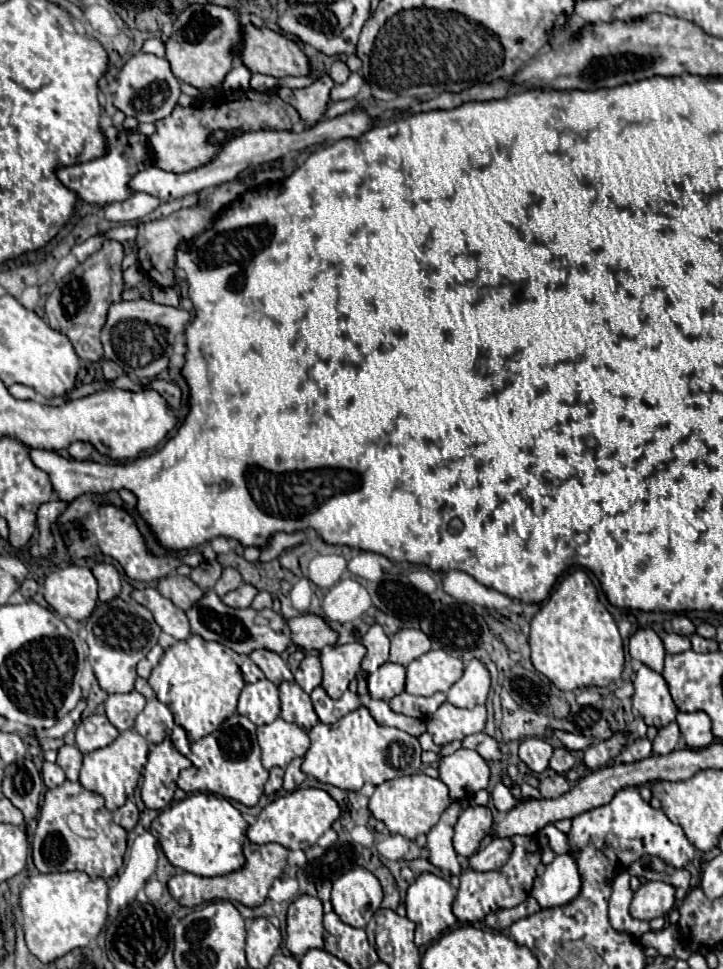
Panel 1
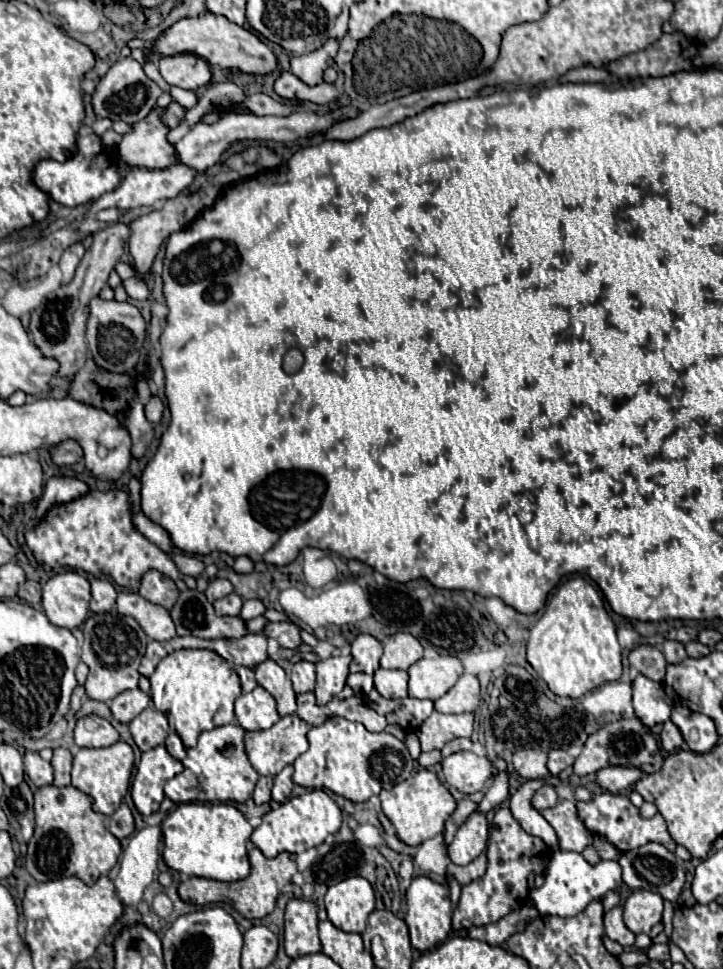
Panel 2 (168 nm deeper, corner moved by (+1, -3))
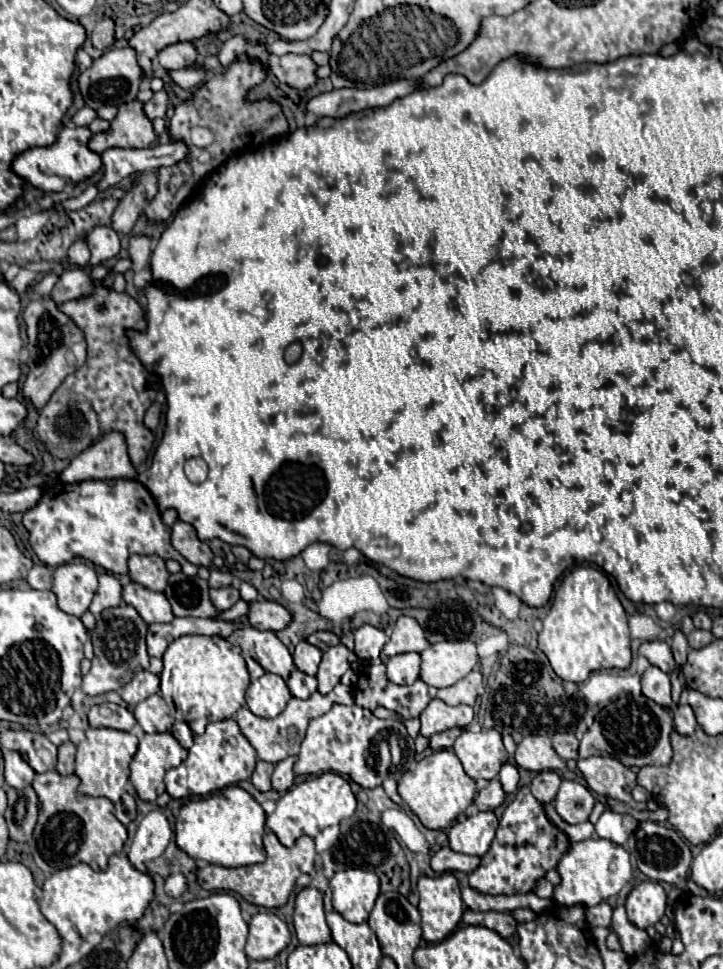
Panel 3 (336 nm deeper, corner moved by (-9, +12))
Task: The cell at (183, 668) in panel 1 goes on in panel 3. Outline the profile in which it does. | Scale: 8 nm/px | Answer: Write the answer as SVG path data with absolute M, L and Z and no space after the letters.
M182 636L174 640L162 657L160 694L172 698L176 710L182 712L192 732L201 735L210 722L232 718L244 706L244 692L250 684L242 654L224 638Z

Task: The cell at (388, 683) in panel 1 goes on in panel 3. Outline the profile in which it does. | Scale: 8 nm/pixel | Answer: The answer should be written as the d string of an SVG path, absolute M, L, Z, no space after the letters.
M416 652L396 654L388 660L388 678L394 684L414 684L420 674L420 656Z

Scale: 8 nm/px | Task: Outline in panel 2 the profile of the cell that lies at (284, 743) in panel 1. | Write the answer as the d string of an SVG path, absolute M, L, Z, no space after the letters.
M286 715L266 731L244 733L244 749L250 759L250 765L258 771L258 775L270 775L270 777L278 775L278 771L282 771L286 765L292 765L296 761L296 757L306 751L306 747L308 747L306 733L308 731L310 731L308 723L298 719L296 715Z

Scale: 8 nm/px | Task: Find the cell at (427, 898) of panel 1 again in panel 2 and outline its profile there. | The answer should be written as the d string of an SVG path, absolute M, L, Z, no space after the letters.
M416 877L412 879L412 885L406 891L406 925L410 929L410 939L412 939L412 947L418 951L432 951L434 947L438 947L448 933L452 931L452 901L450 901L450 891L446 885L434 883L428 877Z

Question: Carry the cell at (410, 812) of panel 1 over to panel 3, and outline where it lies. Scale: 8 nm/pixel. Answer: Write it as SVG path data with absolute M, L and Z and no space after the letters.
M436 750L424 756L412 772L406 772L398 780L398 794L426 828L440 830L448 828L456 820L456 816L460 816L472 804L476 794L476 784L464 772L460 760L452 750Z

